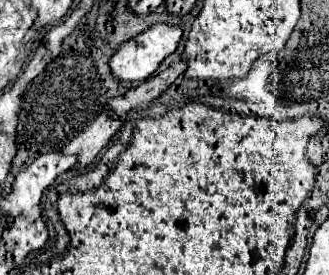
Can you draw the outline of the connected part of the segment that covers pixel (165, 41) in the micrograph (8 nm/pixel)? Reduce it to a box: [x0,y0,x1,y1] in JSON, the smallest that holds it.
[109,24,183,80]

